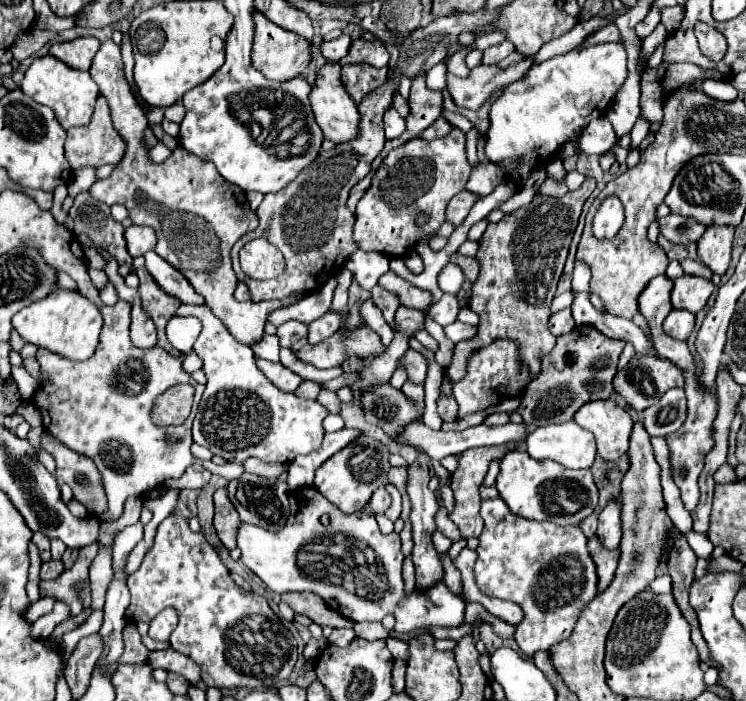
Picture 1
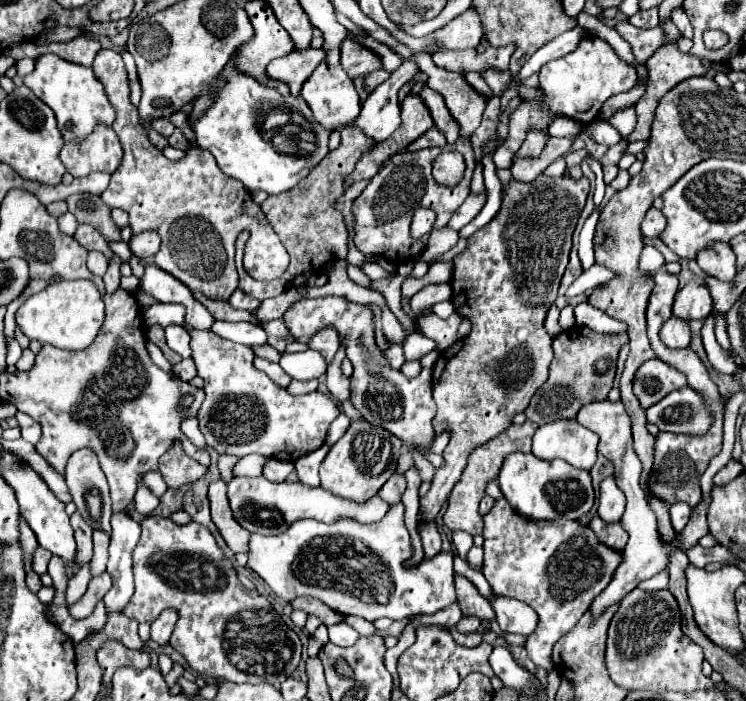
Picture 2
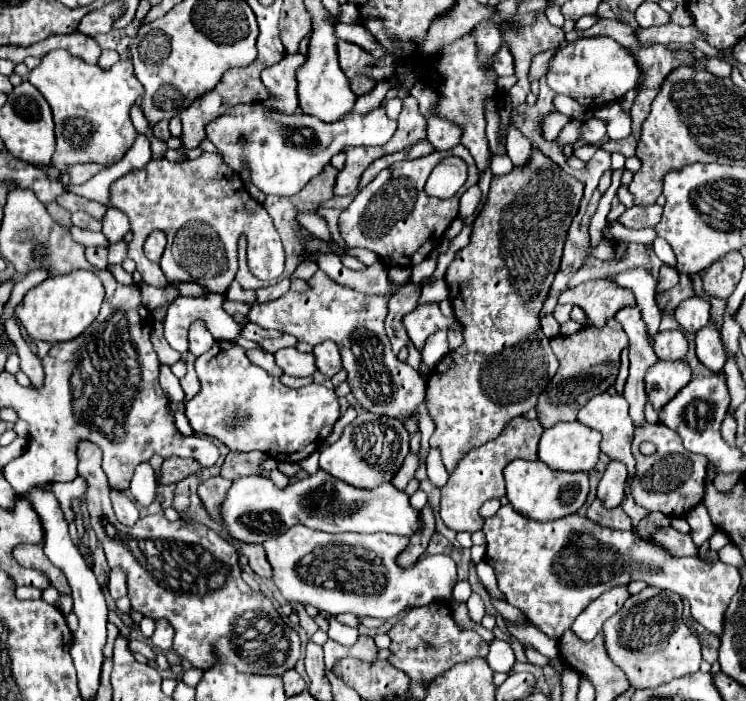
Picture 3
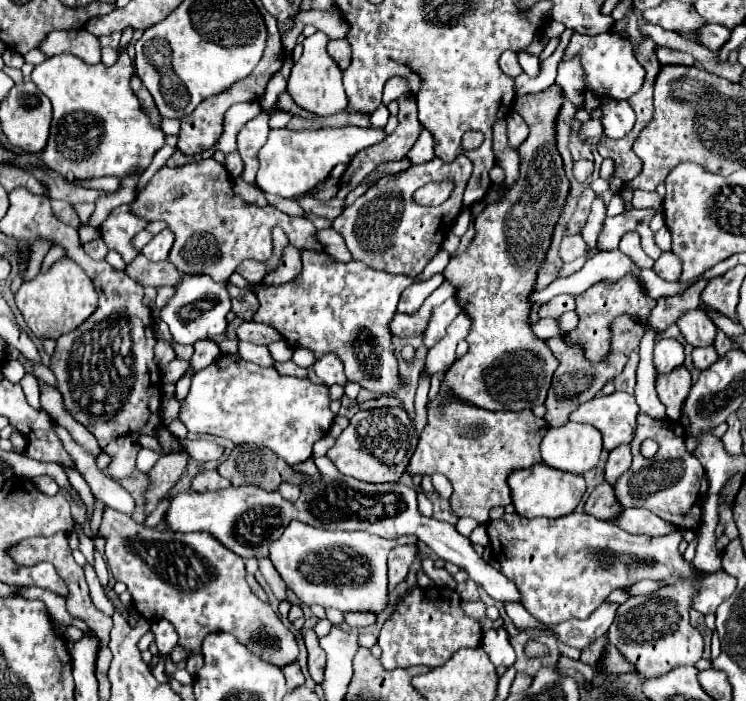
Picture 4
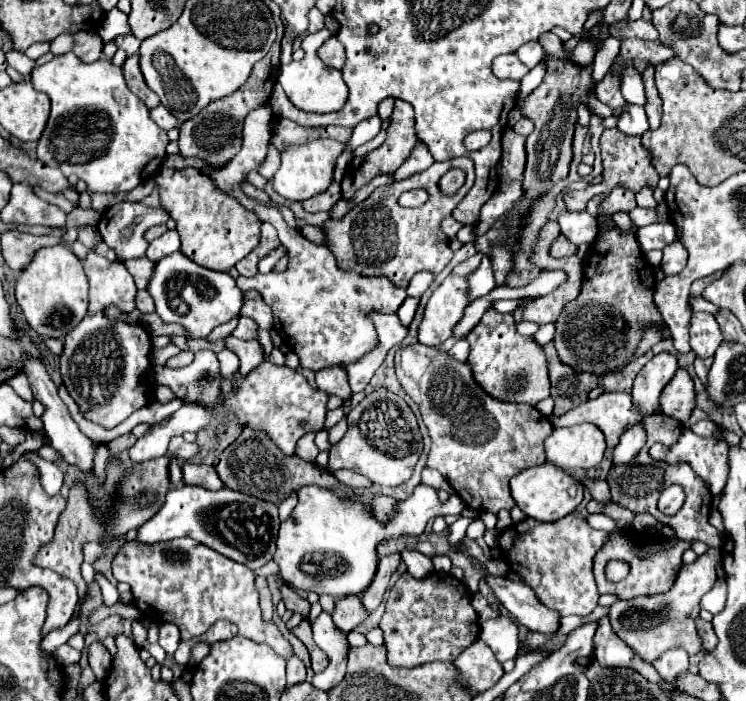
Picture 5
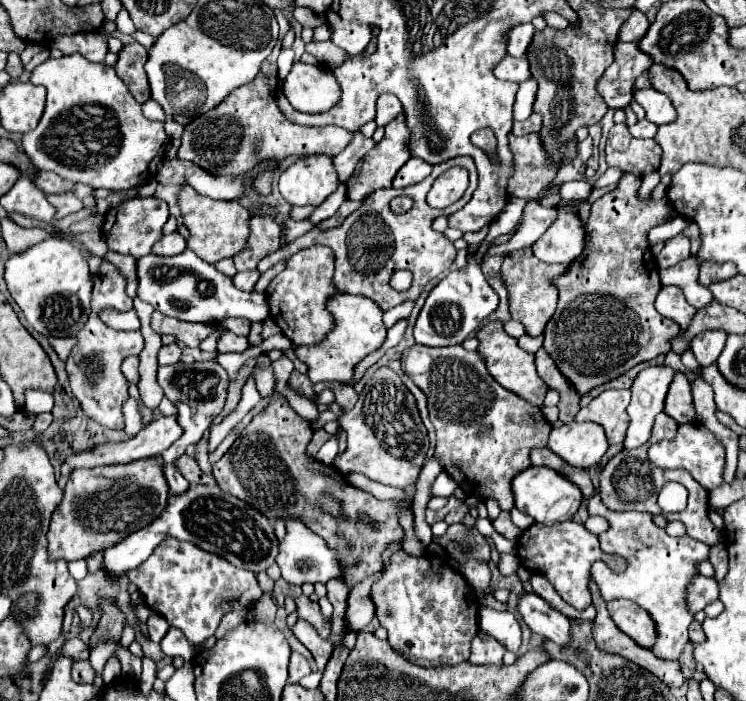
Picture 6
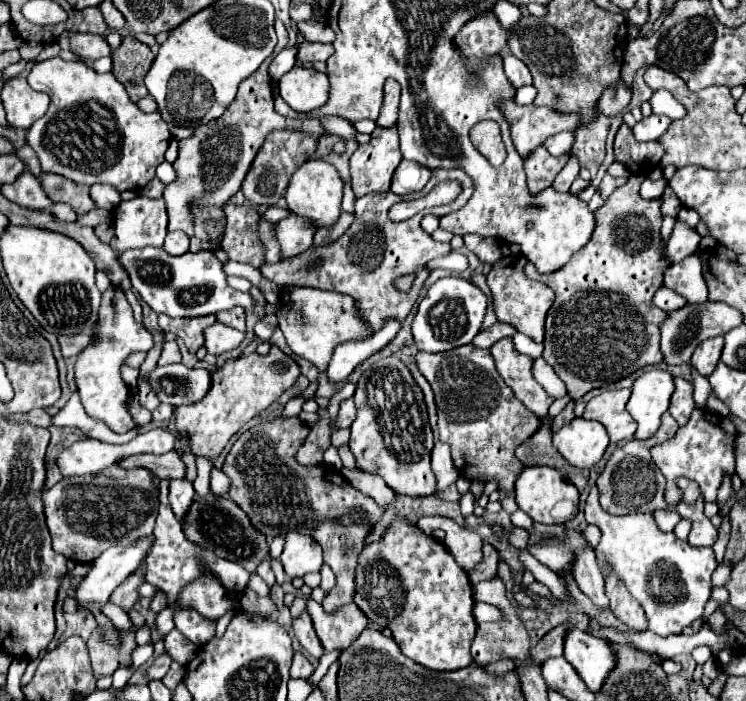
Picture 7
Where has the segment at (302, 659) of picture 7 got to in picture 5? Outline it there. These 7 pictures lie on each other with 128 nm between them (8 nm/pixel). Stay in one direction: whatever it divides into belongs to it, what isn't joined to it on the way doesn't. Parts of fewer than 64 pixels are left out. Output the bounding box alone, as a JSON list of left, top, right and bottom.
[286,656,306,684]

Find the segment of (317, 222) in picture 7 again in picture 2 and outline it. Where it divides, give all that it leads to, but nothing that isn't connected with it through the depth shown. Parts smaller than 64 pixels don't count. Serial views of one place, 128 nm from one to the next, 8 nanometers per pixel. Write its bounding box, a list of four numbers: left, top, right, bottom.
[192,60,416,194]

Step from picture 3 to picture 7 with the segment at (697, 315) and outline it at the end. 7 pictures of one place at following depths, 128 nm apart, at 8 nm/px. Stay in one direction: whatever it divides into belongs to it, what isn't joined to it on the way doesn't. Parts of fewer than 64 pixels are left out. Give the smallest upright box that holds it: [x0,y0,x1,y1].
[692,336,724,376]

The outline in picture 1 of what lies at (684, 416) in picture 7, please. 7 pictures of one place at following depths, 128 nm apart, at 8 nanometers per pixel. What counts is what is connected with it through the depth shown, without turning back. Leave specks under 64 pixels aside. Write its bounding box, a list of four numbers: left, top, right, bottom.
[614,354,684,412]

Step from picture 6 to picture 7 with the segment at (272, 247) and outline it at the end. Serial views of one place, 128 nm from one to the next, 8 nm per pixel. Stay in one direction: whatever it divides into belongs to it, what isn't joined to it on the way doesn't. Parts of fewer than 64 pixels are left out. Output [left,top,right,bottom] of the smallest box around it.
[222,204,264,268]

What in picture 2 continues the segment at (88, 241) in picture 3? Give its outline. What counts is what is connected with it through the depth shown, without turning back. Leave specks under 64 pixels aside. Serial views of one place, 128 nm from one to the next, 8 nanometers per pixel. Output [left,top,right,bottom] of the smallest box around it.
[58,212,132,262]

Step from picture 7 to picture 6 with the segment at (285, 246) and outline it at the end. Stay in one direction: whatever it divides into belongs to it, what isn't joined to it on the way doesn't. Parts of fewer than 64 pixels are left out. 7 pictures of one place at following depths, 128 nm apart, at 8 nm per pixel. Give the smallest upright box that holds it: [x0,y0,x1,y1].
[310,184,346,226]

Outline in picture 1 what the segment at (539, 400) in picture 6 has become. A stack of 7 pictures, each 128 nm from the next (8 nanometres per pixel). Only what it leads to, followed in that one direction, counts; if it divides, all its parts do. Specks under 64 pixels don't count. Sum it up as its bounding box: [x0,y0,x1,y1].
[438,178,596,420]

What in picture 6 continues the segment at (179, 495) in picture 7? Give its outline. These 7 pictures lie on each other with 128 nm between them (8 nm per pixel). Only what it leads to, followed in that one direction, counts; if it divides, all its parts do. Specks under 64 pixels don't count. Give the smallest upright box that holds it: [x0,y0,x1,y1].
[158,360,228,494]

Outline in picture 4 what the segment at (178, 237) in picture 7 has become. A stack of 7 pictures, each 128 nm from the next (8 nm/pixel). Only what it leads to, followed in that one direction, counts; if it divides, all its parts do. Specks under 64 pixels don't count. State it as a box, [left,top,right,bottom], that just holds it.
[142,228,174,262]

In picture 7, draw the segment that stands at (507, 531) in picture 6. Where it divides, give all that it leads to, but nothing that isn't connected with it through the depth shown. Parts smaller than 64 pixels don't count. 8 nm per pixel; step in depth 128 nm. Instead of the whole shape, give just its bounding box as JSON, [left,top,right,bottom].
[510,528,528,550]

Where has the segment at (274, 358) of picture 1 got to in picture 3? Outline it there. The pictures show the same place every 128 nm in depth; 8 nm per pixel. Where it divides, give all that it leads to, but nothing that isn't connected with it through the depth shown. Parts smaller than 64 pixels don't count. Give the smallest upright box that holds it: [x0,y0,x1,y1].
[164,290,240,354]

